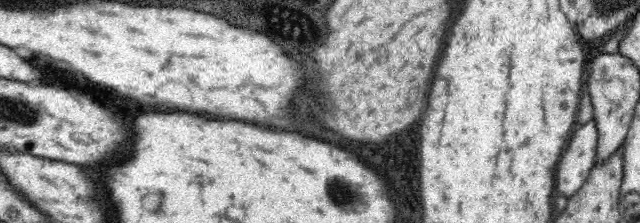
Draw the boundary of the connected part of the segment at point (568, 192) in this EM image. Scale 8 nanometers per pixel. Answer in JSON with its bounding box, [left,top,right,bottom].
[555,120,598,199]

